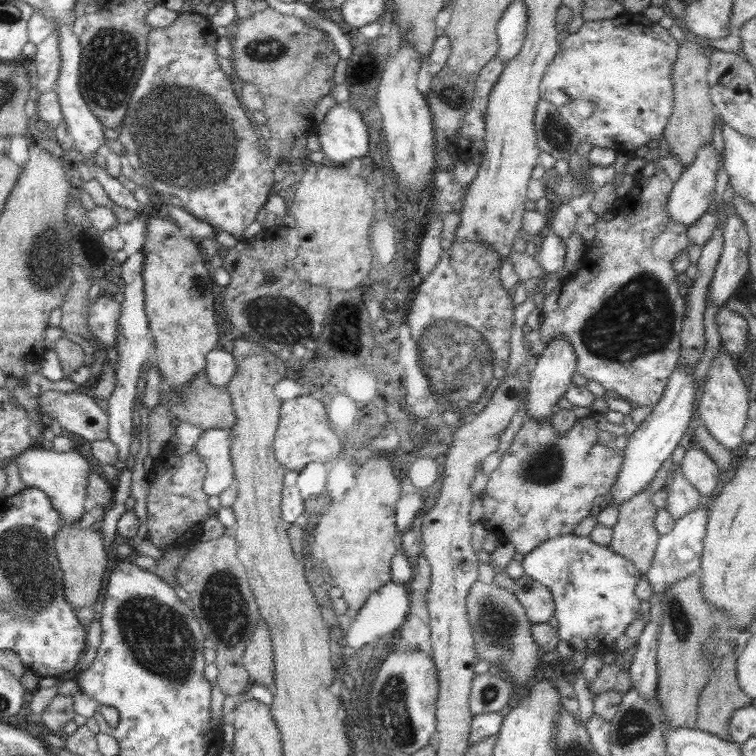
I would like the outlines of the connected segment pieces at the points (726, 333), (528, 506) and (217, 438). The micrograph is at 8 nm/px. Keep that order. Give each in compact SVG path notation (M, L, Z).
M723 305L715 321L721 342L724 342L728 352L741 357L746 352L746 335L749 332L748 322L744 316Z
M592 412L579 419L566 434L556 434L549 420L525 418L514 442L503 454L500 464L486 482L486 489L480 494L484 514L479 526L496 533L502 542L514 545L516 552L525 555L545 540L573 533L583 518L590 514L594 498L608 494L622 467L623 450L600 444L598 432L606 430L614 438L626 434L622 424L614 424L604 413Z
M206 429L194 445L206 464L203 489L208 496L219 496L226 488L235 485L228 436L227 429Z

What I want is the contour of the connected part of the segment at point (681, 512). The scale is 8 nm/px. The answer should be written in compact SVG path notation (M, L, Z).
M681 467L672 468L666 478L668 488L668 499L666 499L666 510L670 512L672 518L678 519L692 512L700 505L700 494L694 485L684 477Z

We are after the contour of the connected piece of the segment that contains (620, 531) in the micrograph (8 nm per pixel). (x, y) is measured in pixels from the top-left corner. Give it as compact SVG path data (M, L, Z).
M650 487L644 488L640 494L632 496L629 501L620 504L618 523L612 528L613 535L609 547L627 558L641 573L647 573L654 554L656 554L658 540L661 535L654 529L653 520L657 507L653 505Z

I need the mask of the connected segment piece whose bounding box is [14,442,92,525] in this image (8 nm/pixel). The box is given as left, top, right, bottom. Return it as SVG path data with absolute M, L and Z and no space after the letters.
M36 442L26 451L14 458L18 466L20 480L24 486L34 487L44 491L54 509L62 515L62 525L64 523L76 523L81 521L84 513L84 499L86 499L86 475L92 465L78 450L68 452L56 452L54 449L44 449Z

